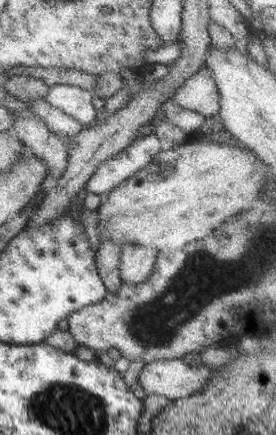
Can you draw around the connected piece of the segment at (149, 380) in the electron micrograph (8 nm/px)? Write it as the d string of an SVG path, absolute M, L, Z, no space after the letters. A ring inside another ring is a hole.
M183 358L166 359L145 364L137 380L148 395L191 399L216 372L204 364L192 367Z

